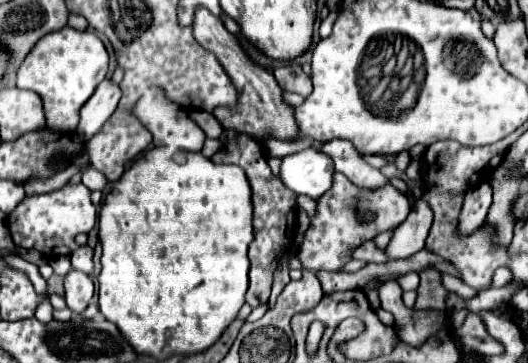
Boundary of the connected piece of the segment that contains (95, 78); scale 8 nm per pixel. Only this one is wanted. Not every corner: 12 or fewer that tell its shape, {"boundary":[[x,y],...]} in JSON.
{"boundary":[[91,31],[37,41],[17,87],[43,99],[47,127],[73,131],[107,75]]}

